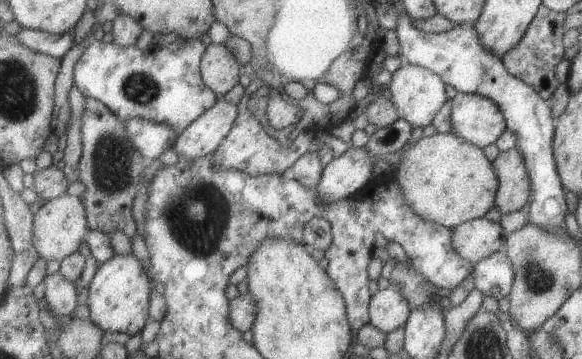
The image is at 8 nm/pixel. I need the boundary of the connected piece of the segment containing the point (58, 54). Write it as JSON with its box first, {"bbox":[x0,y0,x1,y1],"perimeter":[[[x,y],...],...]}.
{"bbox":[17,27,76,59],"perimeter":[[[22,27],[17,34],[17,38],[35,52],[58,59],[63,59],[67,52],[76,44],[74,30],[65,34],[51,34]]]}

